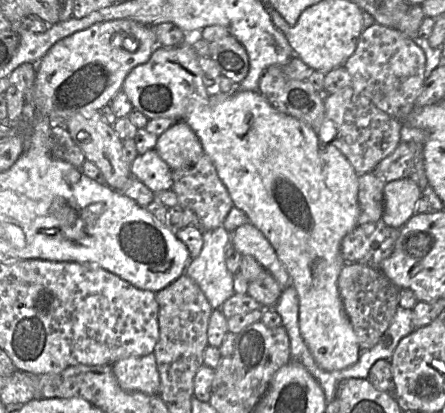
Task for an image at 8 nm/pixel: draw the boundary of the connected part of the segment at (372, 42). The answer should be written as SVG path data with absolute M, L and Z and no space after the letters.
M376 23L363 29L354 53L343 64L351 77L353 90L399 121L404 121L416 106L425 80L425 65L426 56L412 38Z

